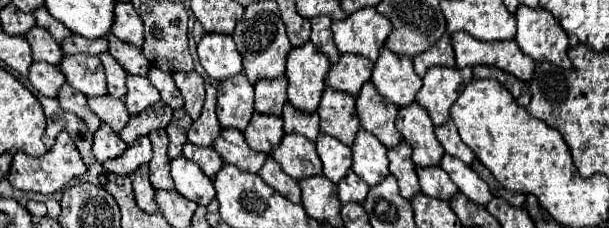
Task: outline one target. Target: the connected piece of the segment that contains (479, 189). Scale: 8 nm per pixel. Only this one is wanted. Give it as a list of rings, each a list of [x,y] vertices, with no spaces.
[[[444,154],[440,166],[452,178],[452,182],[458,186],[458,190],[462,194],[466,194],[472,202],[484,206],[484,204],[488,204],[488,200],[492,200],[492,194],[490,194],[488,184],[484,180],[480,180],[476,176],[476,172],[470,166],[466,166],[464,162],[456,160],[454,156]]]

